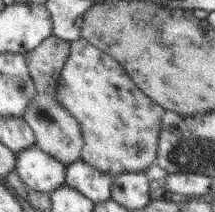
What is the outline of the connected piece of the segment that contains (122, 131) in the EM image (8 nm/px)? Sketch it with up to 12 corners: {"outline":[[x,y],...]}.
{"outline":[[70,44],[55,98],[80,159],[108,175],[155,164],[167,112],[110,54]]}

